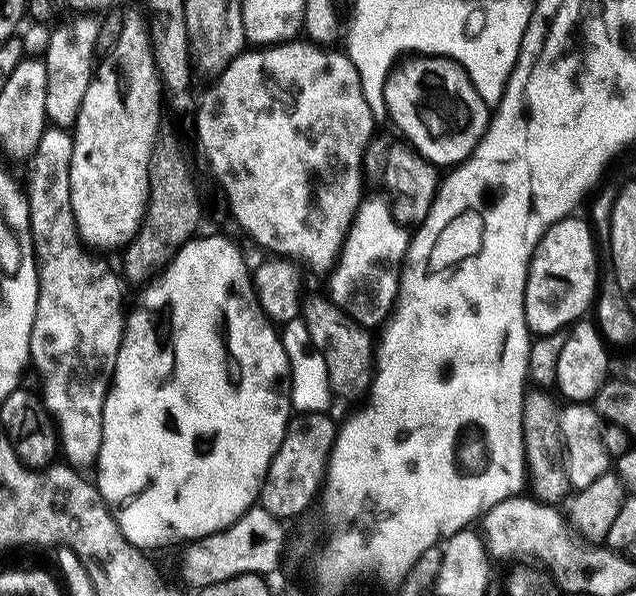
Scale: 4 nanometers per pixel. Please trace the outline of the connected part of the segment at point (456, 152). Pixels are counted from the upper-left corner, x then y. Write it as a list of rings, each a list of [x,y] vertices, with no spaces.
[[[410,56],[402,61],[406,60],[387,74],[380,97],[386,101],[386,110],[399,132],[421,157],[423,154],[435,162],[430,163],[435,167],[453,168],[470,157],[484,136],[492,117],[491,107],[476,92],[465,68],[453,58]]]

